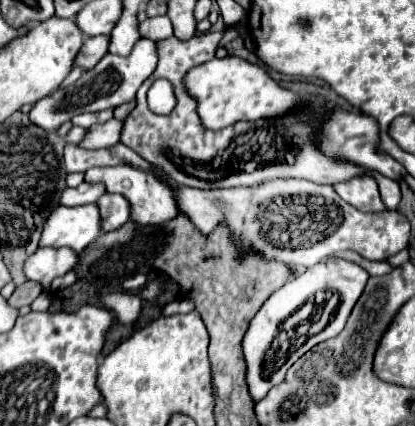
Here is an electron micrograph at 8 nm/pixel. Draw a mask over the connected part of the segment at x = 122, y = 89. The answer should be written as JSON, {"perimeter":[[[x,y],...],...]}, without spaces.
{"perimeter":[[[143,38],[135,44],[133,52],[129,56],[115,56],[115,54],[105,54],[101,58],[101,62],[87,70],[73,86],[65,88],[65,90],[55,90],[53,94],[49,94],[47,98],[39,100],[33,110],[29,112],[29,120],[33,124],[37,124],[39,128],[47,130],[47,132],[55,132],[63,122],[71,120],[77,114],[83,112],[101,112],[107,108],[117,108],[129,100],[135,98],[137,88],[153,74],[155,66],[158,63],[157,48],[155,42],[149,38]]]}

